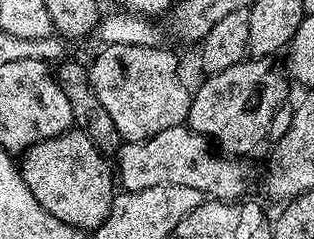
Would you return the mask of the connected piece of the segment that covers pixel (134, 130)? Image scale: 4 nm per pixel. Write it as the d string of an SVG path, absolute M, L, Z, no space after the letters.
M103 45L94 63L89 63L92 88L126 142L143 142L164 128L181 126L190 111L191 91L178 75L178 58L163 46Z

